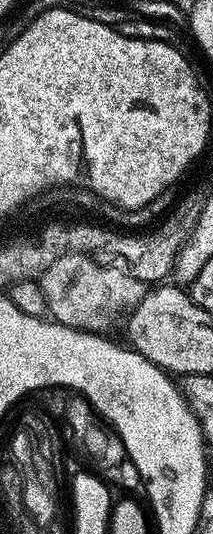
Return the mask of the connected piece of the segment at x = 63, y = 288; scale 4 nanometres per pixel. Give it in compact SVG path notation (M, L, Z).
M71 252L60 256L38 278L46 294L47 315L58 324L89 331L104 330L120 308L135 308L146 291L145 281L134 278L118 267L101 264L95 255Z

